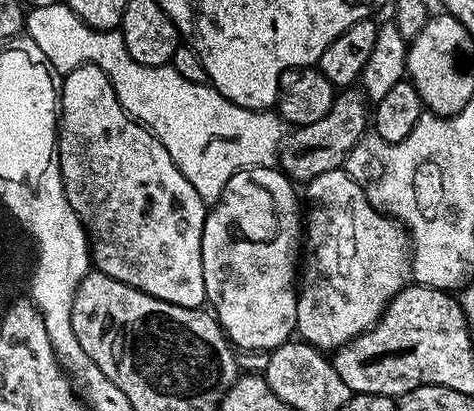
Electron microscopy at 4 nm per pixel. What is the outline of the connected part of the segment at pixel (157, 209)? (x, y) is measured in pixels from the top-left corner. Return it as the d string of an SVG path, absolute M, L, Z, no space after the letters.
M84 62L63 78L66 79L60 82L60 129L56 143L62 187L85 233L103 242L118 257L111 260L109 274L148 296L168 300L168 304L199 309L206 302L202 233L207 203L202 201L200 192L188 184L184 172L176 168L172 156L168 156L168 148L160 144L151 130L130 117L100 67Z

